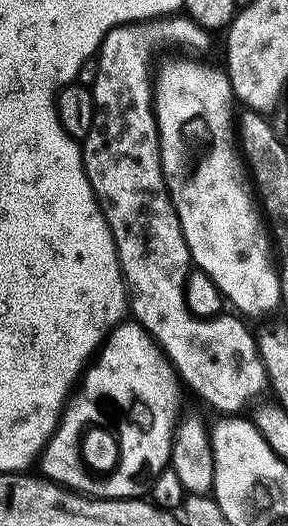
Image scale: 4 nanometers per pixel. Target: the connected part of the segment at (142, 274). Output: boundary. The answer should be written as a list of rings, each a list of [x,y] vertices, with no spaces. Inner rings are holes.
[[[171,16],[169,18],[156,18],[153,22],[135,22],[129,26],[117,26],[115,30],[110,30],[108,36],[104,40],[102,49],[96,55],[96,66],[98,62],[98,75],[94,78],[94,86],[92,85],[92,93],[94,97],[95,114],[92,120],[91,131],[85,141],[81,143],[82,159],[86,165],[88,172],[88,180],[92,184],[94,194],[98,197],[101,203],[100,209],[104,219],[105,229],[110,231],[114,237],[114,243],[118,249],[118,263],[122,266],[122,277],[126,279],[126,293],[128,295],[128,310],[132,315],[133,321],[144,327],[149,332],[151,338],[157,342],[158,346],[165,354],[166,359],[170,361],[174,368],[174,373],[184,383],[185,389],[190,390],[202,402],[207,402],[214,410],[219,410],[219,415],[222,416],[242,416],[247,413],[259,401],[258,398],[262,393],[267,393],[268,381],[266,378],[266,369],[264,368],[264,360],[258,351],[258,339],[252,333],[249,334],[246,330],[238,330],[239,319],[226,318],[227,316],[219,316],[217,318],[198,318],[188,308],[186,303],[186,281],[192,269],[192,259],[190,249],[186,243],[186,237],[182,231],[180,224],[180,216],[176,212],[176,208],[170,199],[170,193],[166,187],[166,177],[164,176],[164,168],[162,167],[162,145],[158,139],[158,117],[154,114],[154,78],[152,77],[152,67],[154,62],[154,50],[162,50],[164,48],[176,48],[178,52],[190,52],[186,50],[206,50],[210,46],[211,31],[205,30],[200,24],[196,23],[187,16]]]

